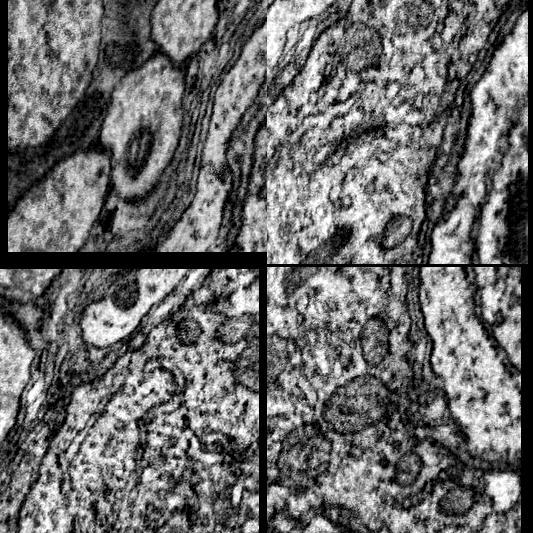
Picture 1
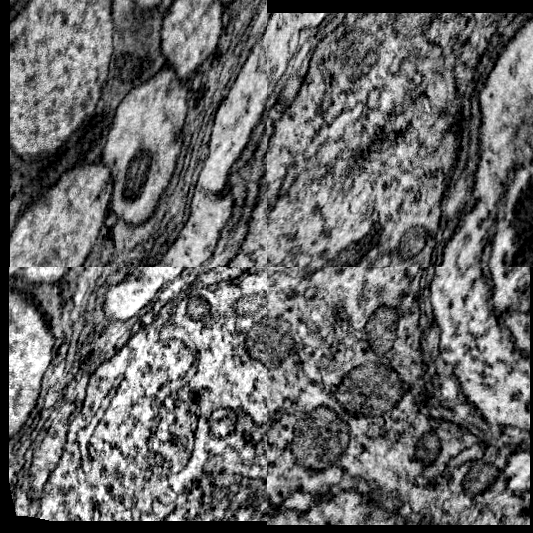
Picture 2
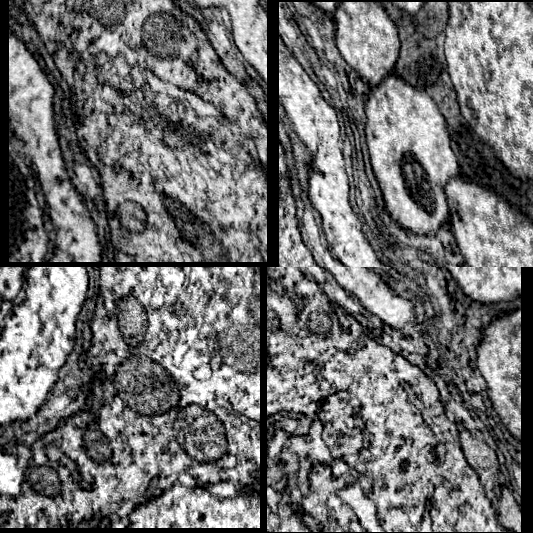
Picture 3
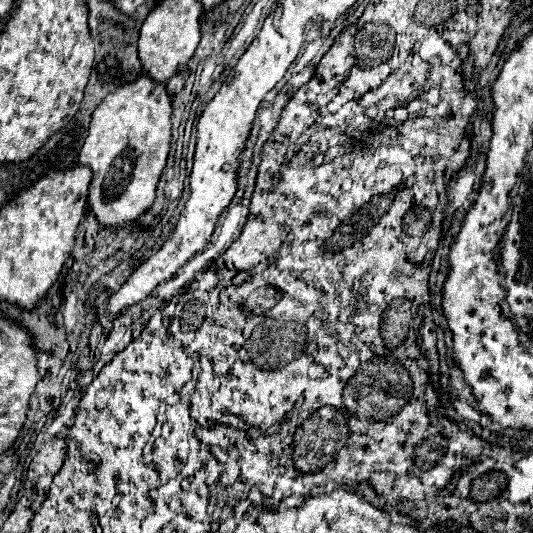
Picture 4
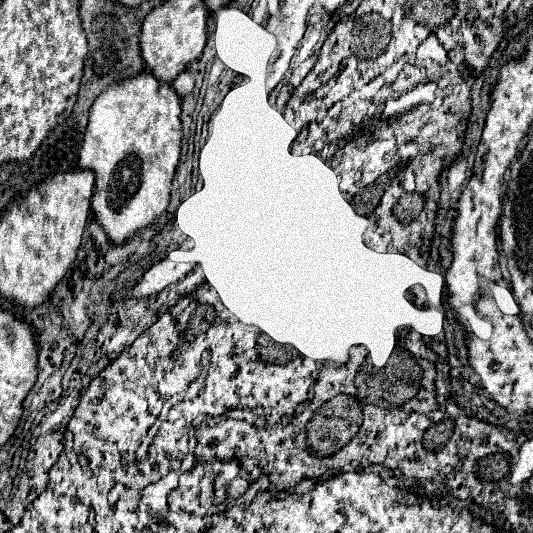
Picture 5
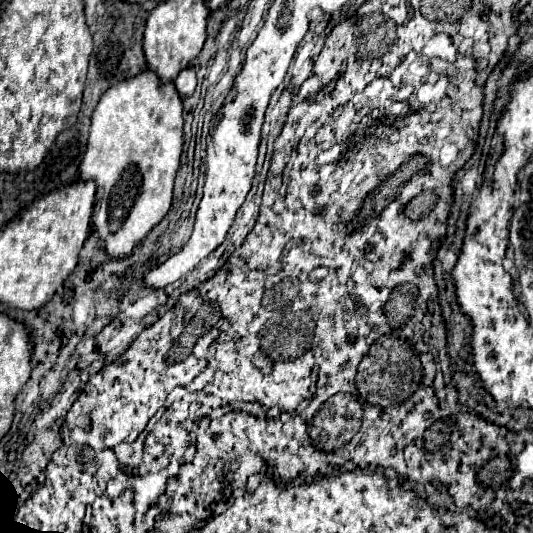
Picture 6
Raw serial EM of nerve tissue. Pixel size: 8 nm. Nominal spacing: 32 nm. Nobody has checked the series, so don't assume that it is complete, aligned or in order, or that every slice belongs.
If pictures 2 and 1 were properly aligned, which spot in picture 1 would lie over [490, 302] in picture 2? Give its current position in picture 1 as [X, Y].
[482, 308]

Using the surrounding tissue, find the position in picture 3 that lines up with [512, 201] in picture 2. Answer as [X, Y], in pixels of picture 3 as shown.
[32, 185]

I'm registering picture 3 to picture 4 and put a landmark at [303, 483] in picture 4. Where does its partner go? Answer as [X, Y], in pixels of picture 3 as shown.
[210, 466]

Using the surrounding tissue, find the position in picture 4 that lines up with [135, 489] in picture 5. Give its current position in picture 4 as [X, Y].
[139, 490]

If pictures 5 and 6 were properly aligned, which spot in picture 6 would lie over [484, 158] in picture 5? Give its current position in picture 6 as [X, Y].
[492, 162]

